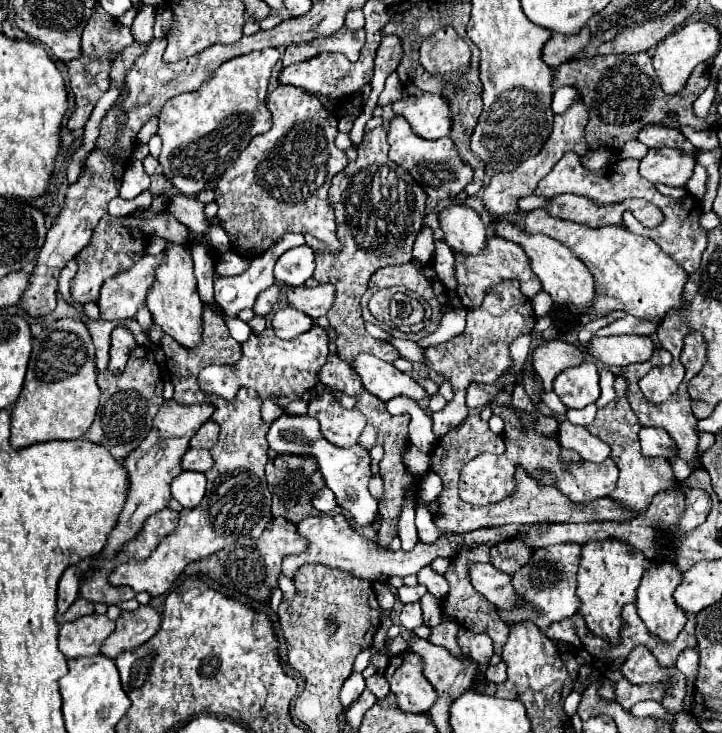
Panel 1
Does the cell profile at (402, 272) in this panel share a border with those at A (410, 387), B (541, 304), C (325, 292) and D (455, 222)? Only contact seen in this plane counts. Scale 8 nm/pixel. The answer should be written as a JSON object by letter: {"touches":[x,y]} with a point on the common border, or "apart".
{"A":"apart","B":"apart","C":"apart","D":"apart"}

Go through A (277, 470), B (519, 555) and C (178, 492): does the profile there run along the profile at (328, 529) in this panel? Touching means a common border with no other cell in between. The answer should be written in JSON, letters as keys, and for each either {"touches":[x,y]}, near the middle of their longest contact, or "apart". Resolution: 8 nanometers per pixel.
{"A":{"touches":[308,517]},"B":{"touches":[506,539]},"C":"apart"}

